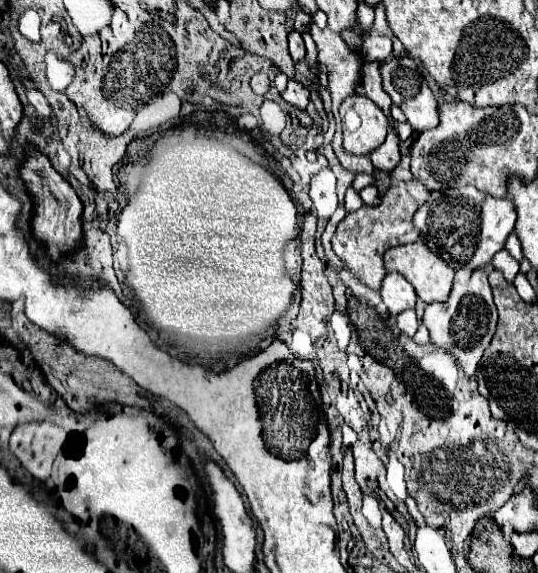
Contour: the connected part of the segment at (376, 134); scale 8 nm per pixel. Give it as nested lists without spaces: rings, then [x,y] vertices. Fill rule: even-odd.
[[[350,94],[340,104],[344,150],[350,154],[368,154],[376,150],[388,130],[386,114],[366,96]]]

